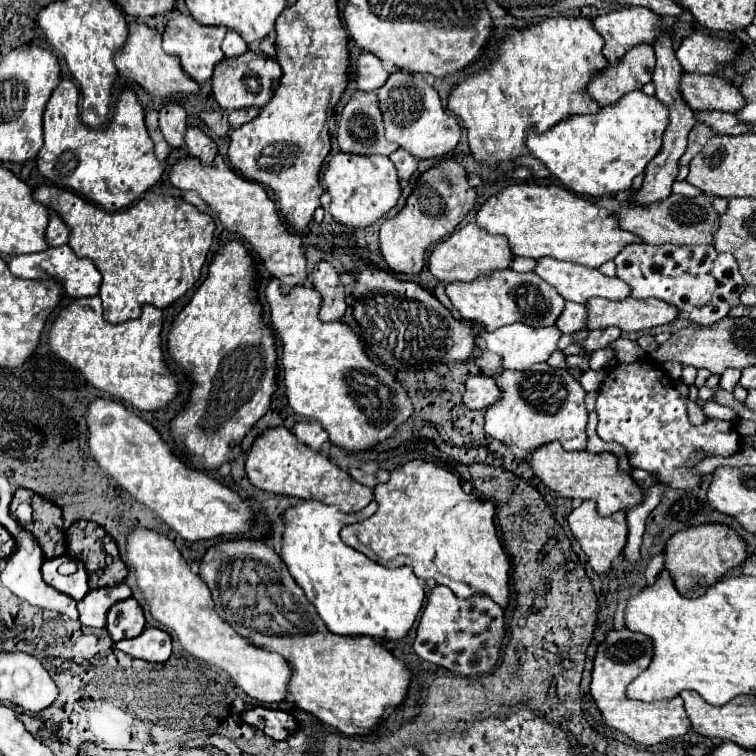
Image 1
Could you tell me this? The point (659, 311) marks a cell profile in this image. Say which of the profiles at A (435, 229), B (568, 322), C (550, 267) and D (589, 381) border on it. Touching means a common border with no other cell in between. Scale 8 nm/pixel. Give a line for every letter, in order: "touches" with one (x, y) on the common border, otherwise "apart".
A: apart
B: touches (586, 315)
C: touches (606, 297)
D: apart

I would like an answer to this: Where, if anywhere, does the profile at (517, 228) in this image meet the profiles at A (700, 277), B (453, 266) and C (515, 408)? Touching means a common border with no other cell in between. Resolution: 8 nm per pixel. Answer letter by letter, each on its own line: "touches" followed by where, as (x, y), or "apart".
A: touches (626, 245)
B: touches (495, 234)
C: apart

